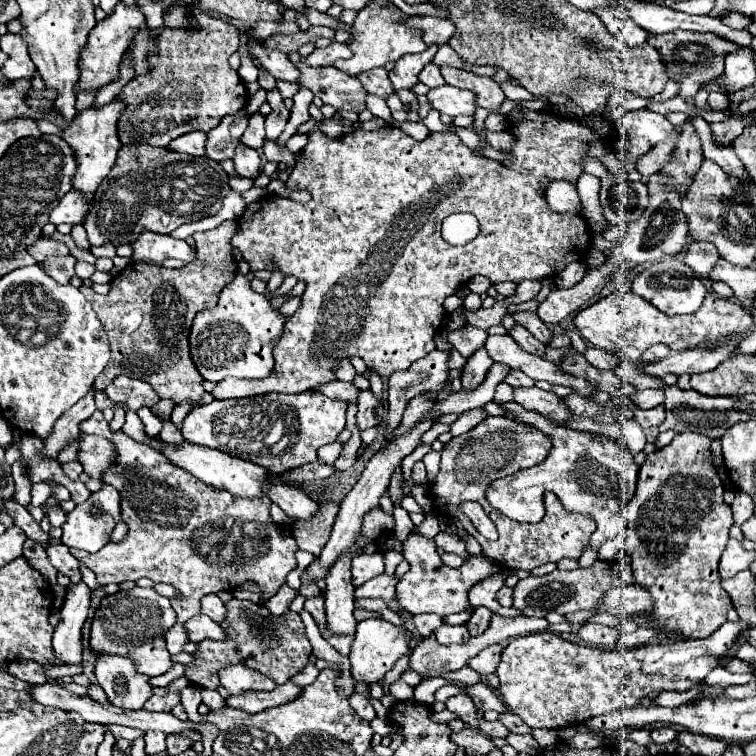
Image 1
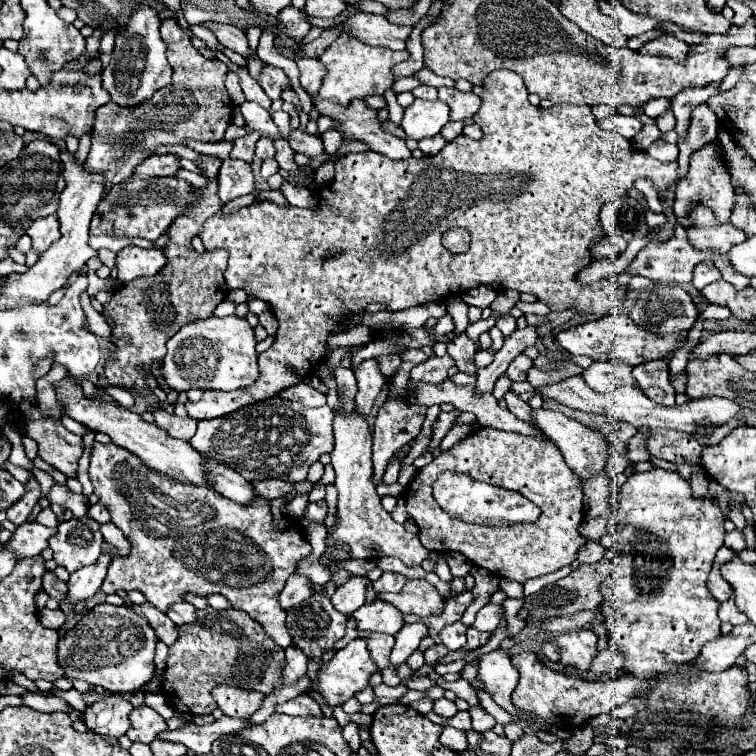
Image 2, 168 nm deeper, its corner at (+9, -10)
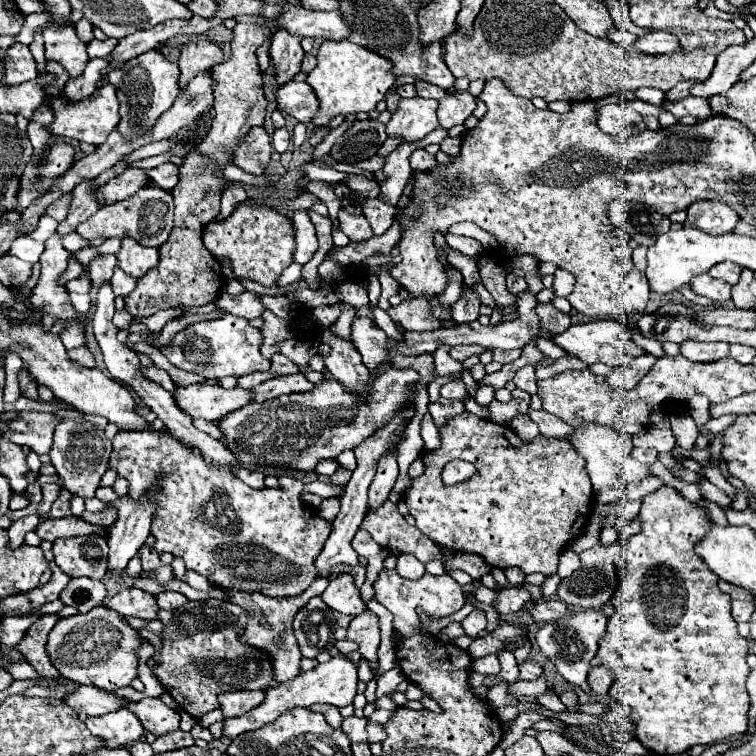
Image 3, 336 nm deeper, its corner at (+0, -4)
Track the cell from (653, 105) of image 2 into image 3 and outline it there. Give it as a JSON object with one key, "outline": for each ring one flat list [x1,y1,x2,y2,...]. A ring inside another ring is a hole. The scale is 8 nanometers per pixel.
{"outline":[[641,87,635,95,637,95,641,101,653,103,653,105,661,105,661,101,665,99,665,93,659,91,659,89,653,89,653,87]]}

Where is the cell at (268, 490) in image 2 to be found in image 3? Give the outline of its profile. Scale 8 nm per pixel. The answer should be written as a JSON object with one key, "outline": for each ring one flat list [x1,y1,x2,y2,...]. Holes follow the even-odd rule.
{"outline":[[241,467,241,469,237,469,235,475,237,475,243,483,247,483,249,487,253,487,253,489,263,489,263,487,265,487,265,475,263,475,261,471,249,471,249,469]]}

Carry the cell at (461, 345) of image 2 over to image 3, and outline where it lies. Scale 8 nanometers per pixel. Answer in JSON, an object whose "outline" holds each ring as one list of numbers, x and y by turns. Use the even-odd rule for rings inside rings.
{"outline":[[469,289,467,293,461,295,461,299,453,305,453,321,457,323,471,323,479,317,479,297,473,289]]}

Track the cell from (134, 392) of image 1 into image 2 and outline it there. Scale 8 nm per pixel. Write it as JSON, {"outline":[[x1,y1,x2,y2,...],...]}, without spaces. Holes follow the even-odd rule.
{"outline":[[164,409,154,411,152,415,154,415,156,425,170,431,172,437,188,441,196,433,196,421,190,419,190,417,178,417,178,415,172,415,172,413,164,411]]}

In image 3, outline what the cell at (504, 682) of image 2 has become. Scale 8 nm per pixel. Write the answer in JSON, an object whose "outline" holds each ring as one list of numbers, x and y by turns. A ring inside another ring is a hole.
{"outline":[[531,659,517,663,517,667,519,667,519,679,537,679,543,673,543,667]]}

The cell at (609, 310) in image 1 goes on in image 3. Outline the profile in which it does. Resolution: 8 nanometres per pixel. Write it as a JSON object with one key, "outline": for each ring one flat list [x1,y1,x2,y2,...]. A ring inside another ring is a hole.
{"outline":[[609,319,609,321,593,321,593,323,583,323,583,325,571,325,567,331,553,337,553,343,557,343,569,355,579,357,587,365,605,363,609,367,617,367,617,365,625,365,633,357,639,357,639,355,645,353,639,345,635,345,633,331,625,323,619,323,619,321,613,321,613,319]]}

